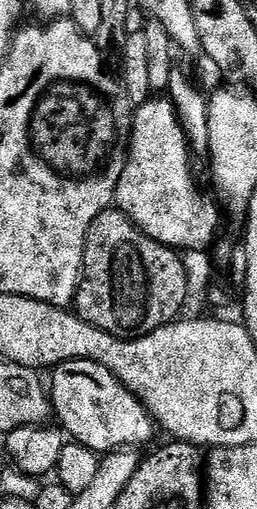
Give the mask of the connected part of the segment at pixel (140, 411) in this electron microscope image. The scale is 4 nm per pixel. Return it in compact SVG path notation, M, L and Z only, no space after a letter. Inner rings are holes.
M67 360L51 369L50 376L51 407L60 418L59 427L75 443L98 454L107 454L140 446L136 444L148 444L158 432L144 403L113 372L106 370L106 366L89 360Z

